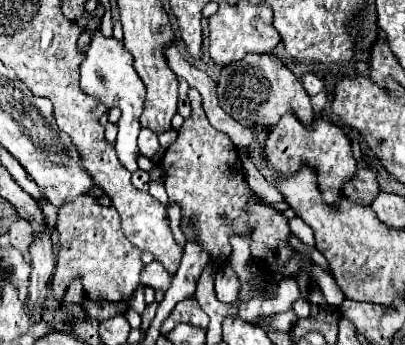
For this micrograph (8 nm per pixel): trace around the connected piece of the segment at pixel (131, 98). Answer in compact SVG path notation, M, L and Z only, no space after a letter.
M94 31L90 47L86 51L86 57L80 63L80 89L86 95L92 95L104 107L107 106L108 109L118 107L122 111L122 117L118 123L120 131L118 131L118 139L116 139L116 153L118 153L120 163L124 163L124 167L130 173L134 173L138 169L136 139L140 133L140 115L144 109L146 87L144 87L142 79L136 75L134 65L132 65L132 55L124 49L122 41L116 41L114 37L104 37L100 31Z

